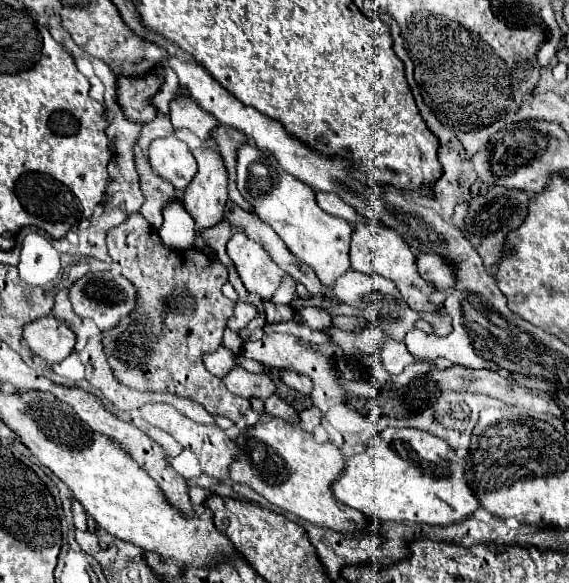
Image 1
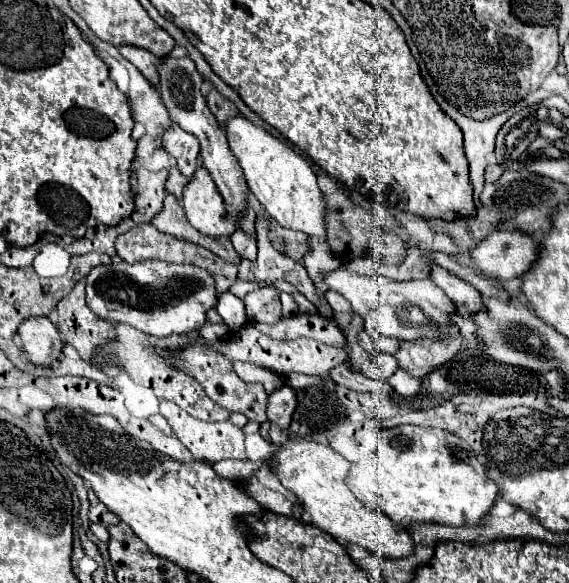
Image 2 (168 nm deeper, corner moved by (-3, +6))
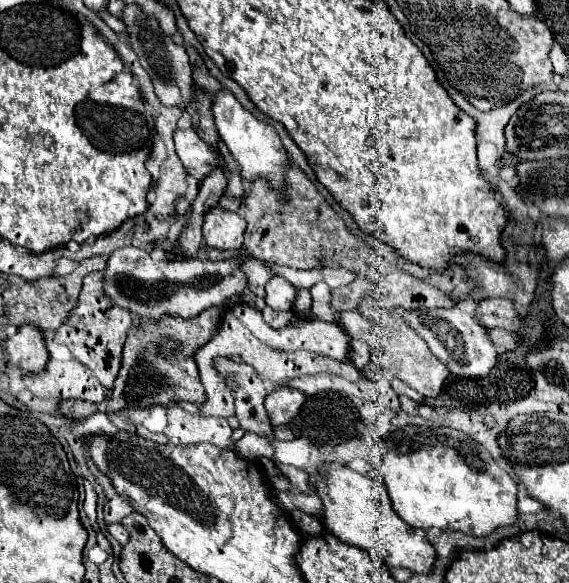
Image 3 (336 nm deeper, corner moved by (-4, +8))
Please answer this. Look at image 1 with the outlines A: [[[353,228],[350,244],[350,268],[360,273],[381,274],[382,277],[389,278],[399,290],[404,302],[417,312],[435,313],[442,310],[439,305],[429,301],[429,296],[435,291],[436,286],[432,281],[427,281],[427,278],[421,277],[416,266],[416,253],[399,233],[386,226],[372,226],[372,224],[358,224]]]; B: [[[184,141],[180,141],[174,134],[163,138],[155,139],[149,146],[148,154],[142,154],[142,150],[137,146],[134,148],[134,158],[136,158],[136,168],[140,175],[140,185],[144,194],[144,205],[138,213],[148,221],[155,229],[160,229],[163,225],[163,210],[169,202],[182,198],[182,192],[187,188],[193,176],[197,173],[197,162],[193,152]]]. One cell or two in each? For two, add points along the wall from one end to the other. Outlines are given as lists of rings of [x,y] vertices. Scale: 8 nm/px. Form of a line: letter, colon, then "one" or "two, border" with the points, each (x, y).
A: one
B: two, border (147, 155), (149, 165), (162, 178), (168, 180), (180, 193)

